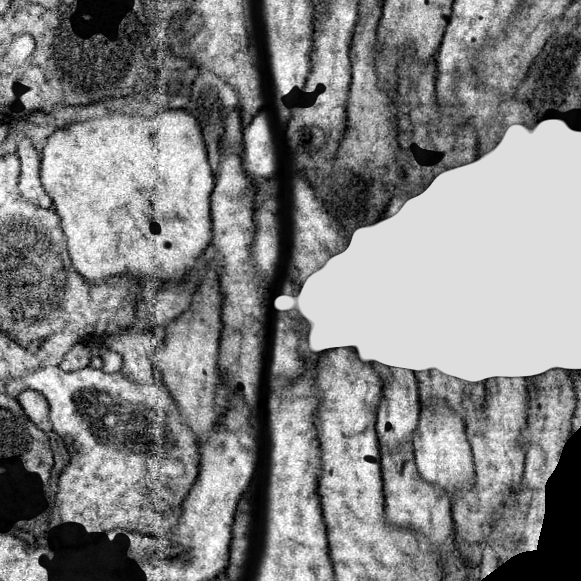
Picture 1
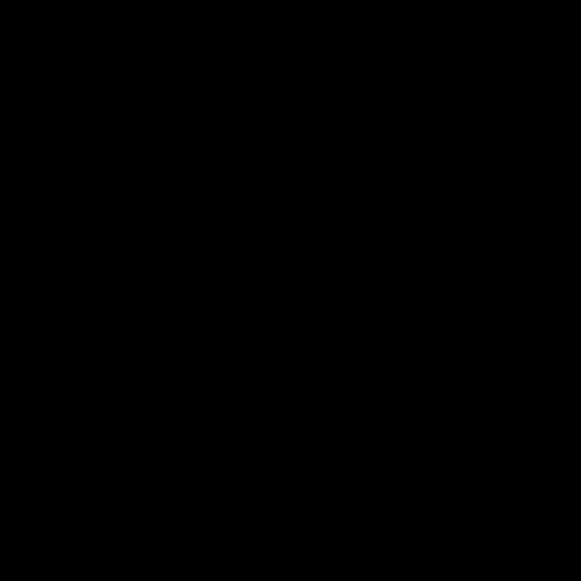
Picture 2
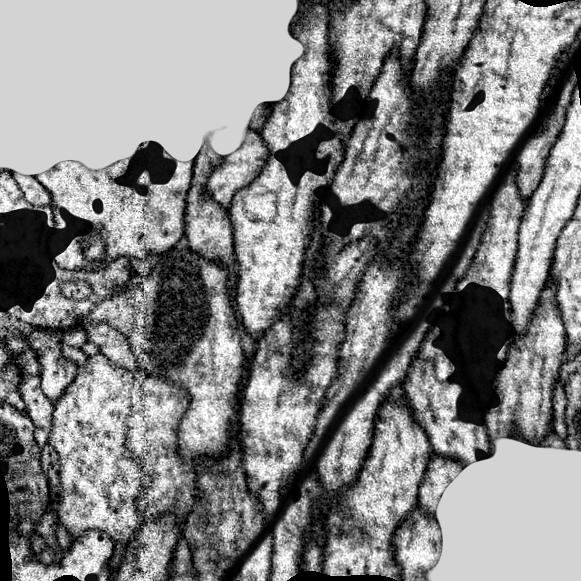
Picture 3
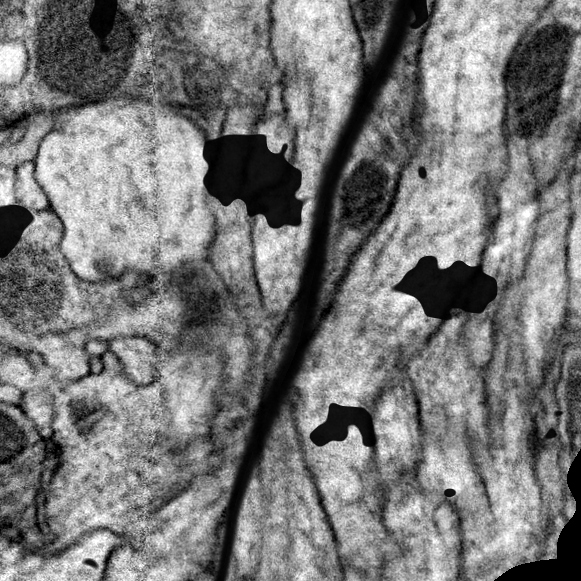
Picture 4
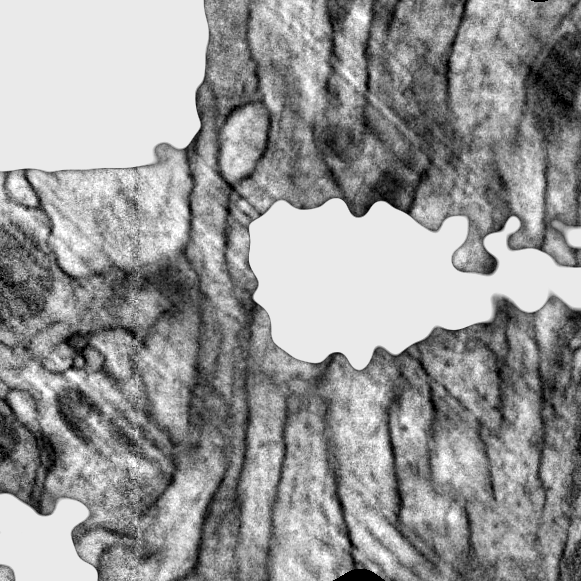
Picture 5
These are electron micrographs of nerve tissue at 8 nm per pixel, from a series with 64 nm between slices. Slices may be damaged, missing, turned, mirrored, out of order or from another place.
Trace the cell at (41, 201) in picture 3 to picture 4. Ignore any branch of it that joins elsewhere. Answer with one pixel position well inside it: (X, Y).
(30, 196)

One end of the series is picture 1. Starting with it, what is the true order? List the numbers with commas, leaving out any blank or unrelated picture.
1, 5, 4, 3

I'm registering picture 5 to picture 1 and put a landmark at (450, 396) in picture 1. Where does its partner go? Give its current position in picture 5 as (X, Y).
(464, 396)

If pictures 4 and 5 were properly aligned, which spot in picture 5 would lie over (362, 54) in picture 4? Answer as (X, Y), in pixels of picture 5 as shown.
(333, 44)

